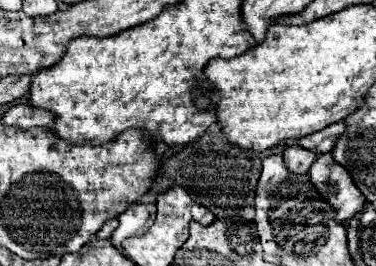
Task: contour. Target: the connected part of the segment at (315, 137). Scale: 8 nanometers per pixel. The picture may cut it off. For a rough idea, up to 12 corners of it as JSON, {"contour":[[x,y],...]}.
{"contour":[[346,122],[300,138],[298,144],[314,152],[330,152]]}

